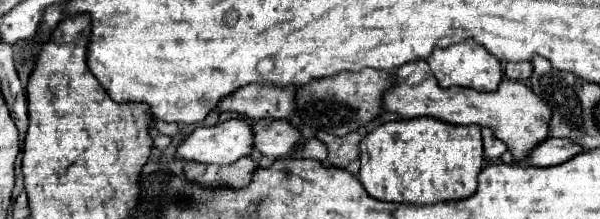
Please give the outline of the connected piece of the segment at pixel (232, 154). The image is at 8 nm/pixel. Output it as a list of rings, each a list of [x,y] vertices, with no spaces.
[[[227,119],[225,123],[213,125],[213,127],[199,127],[195,129],[177,149],[177,157],[185,161],[197,161],[197,163],[217,163],[217,165],[229,165],[235,163],[241,157],[249,157],[255,149],[255,133],[253,125],[245,119]]]

